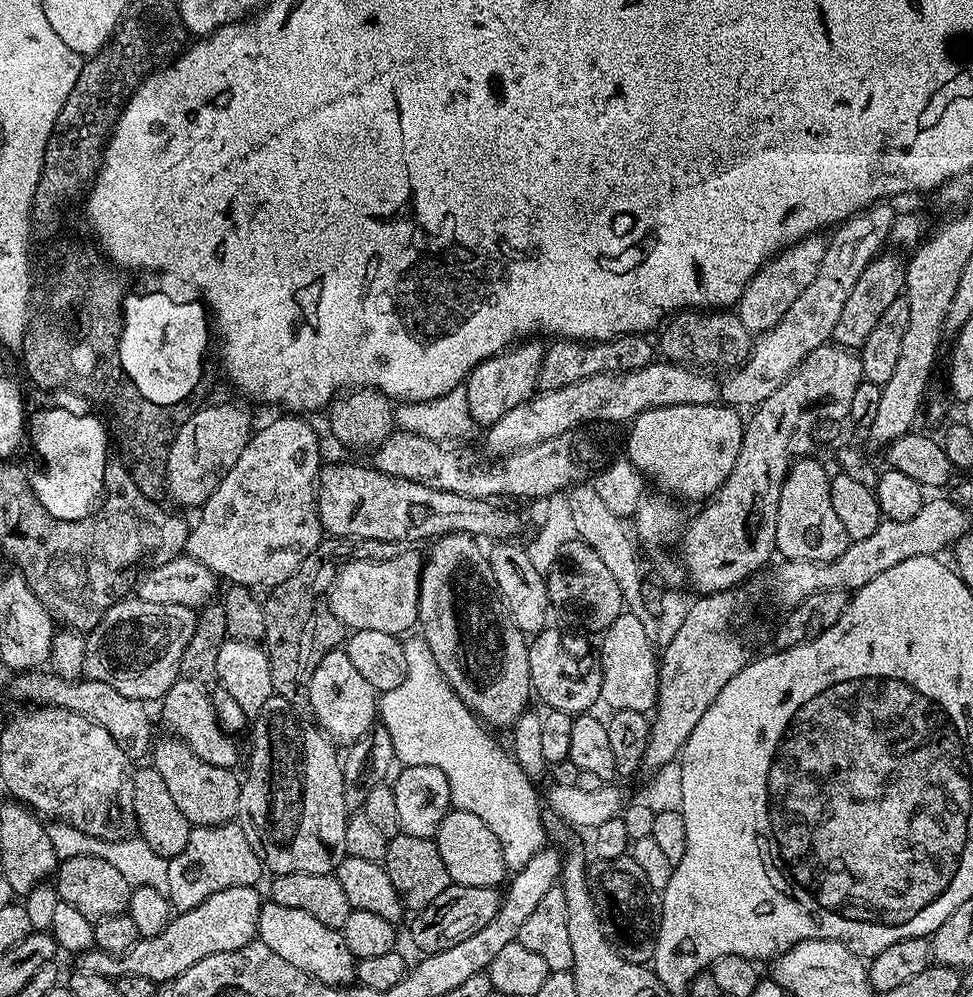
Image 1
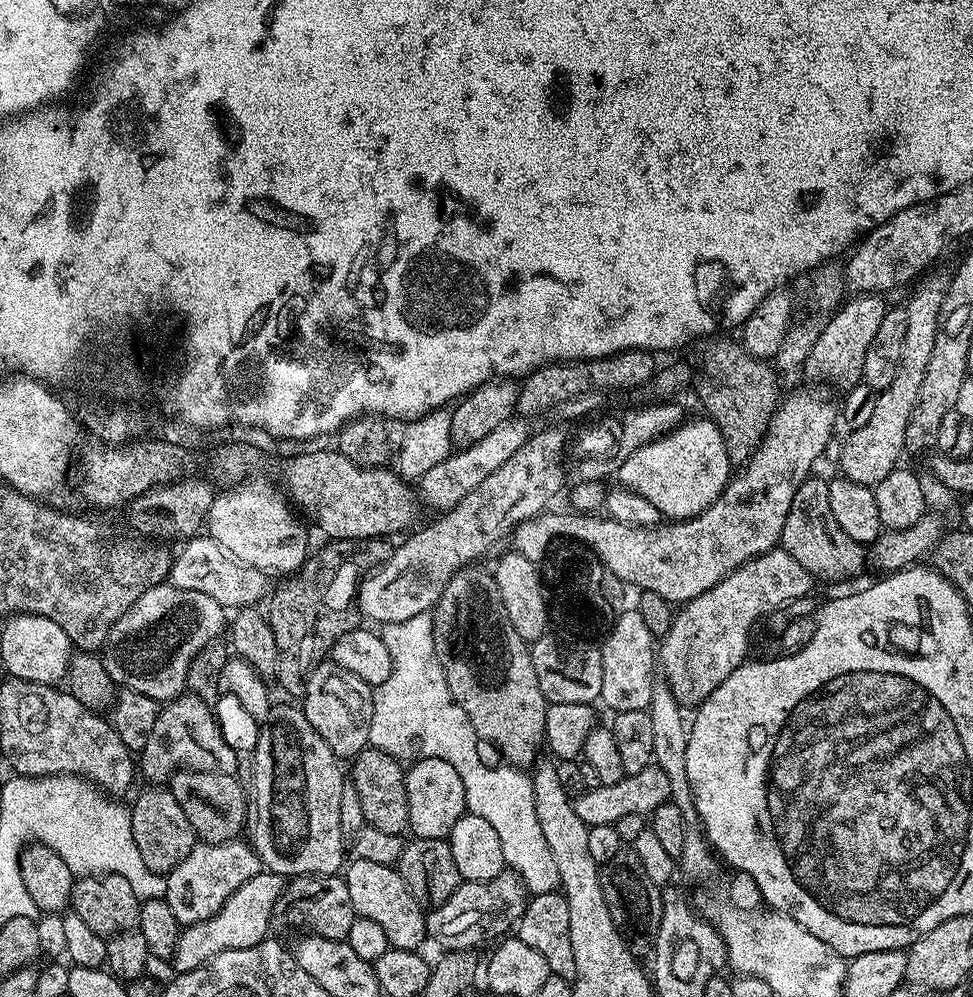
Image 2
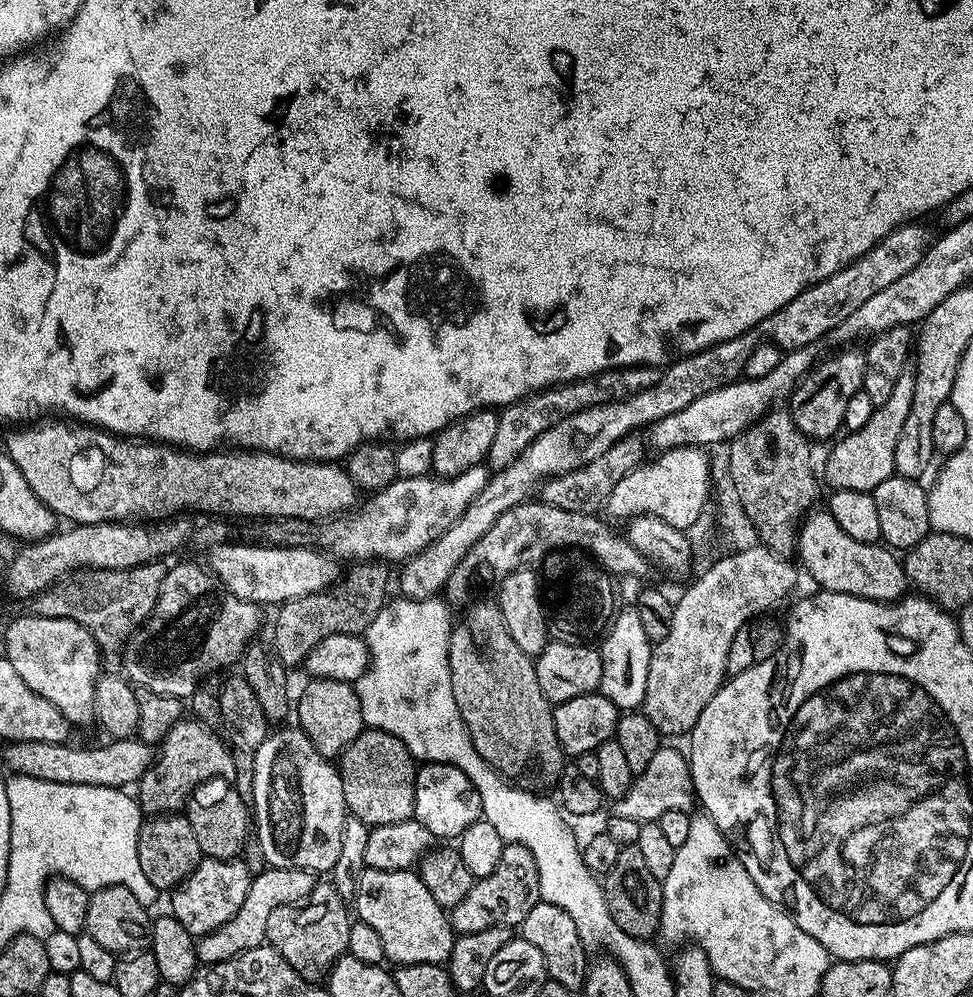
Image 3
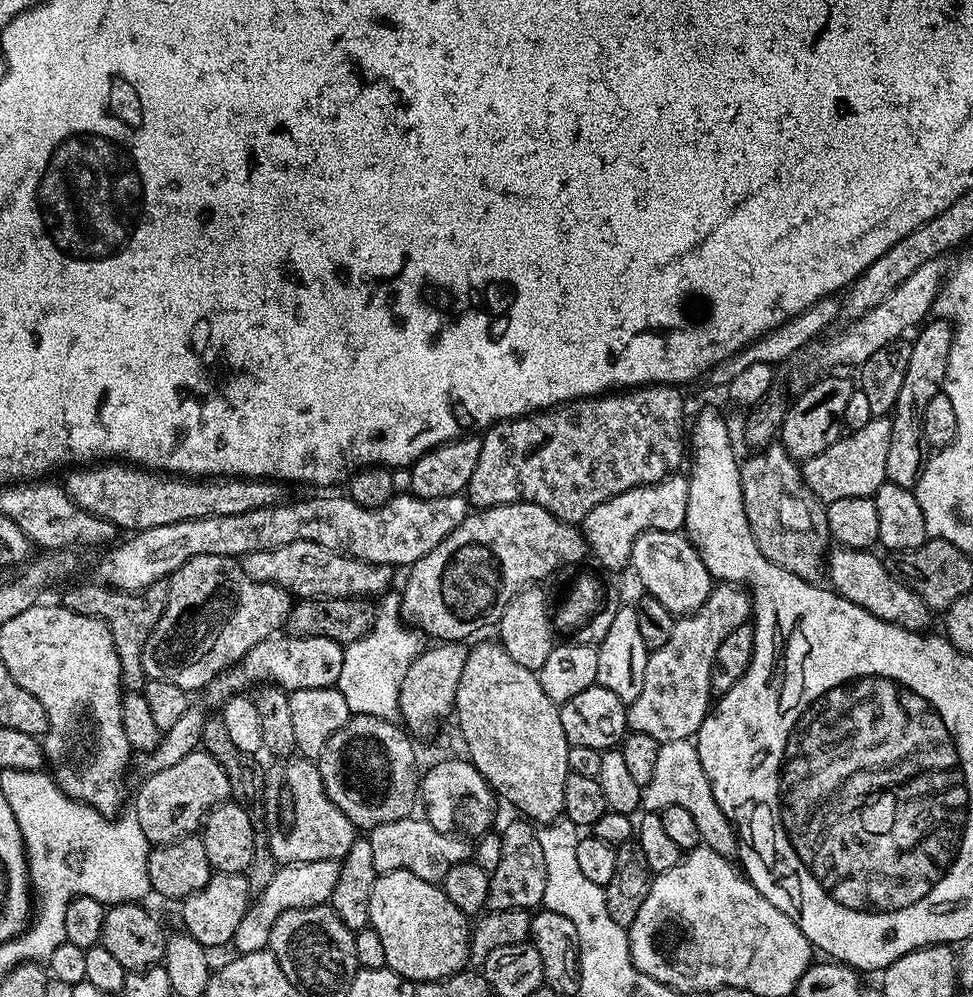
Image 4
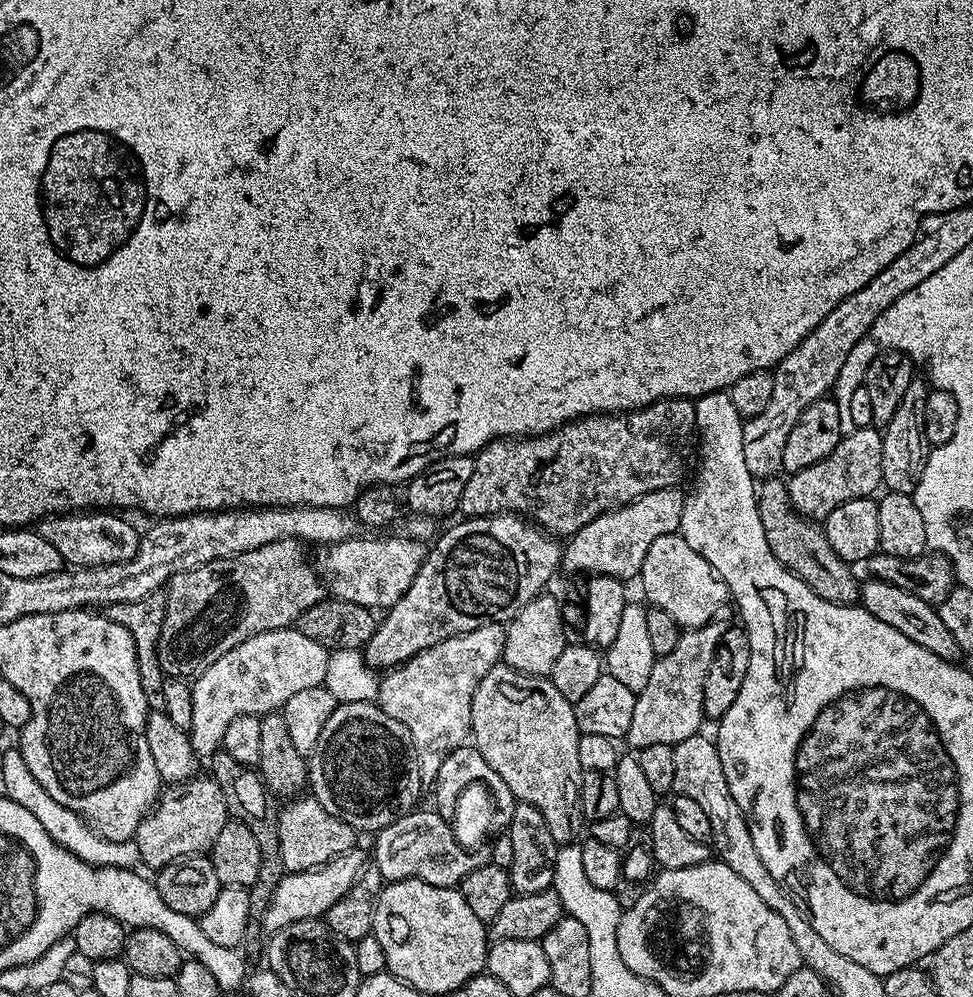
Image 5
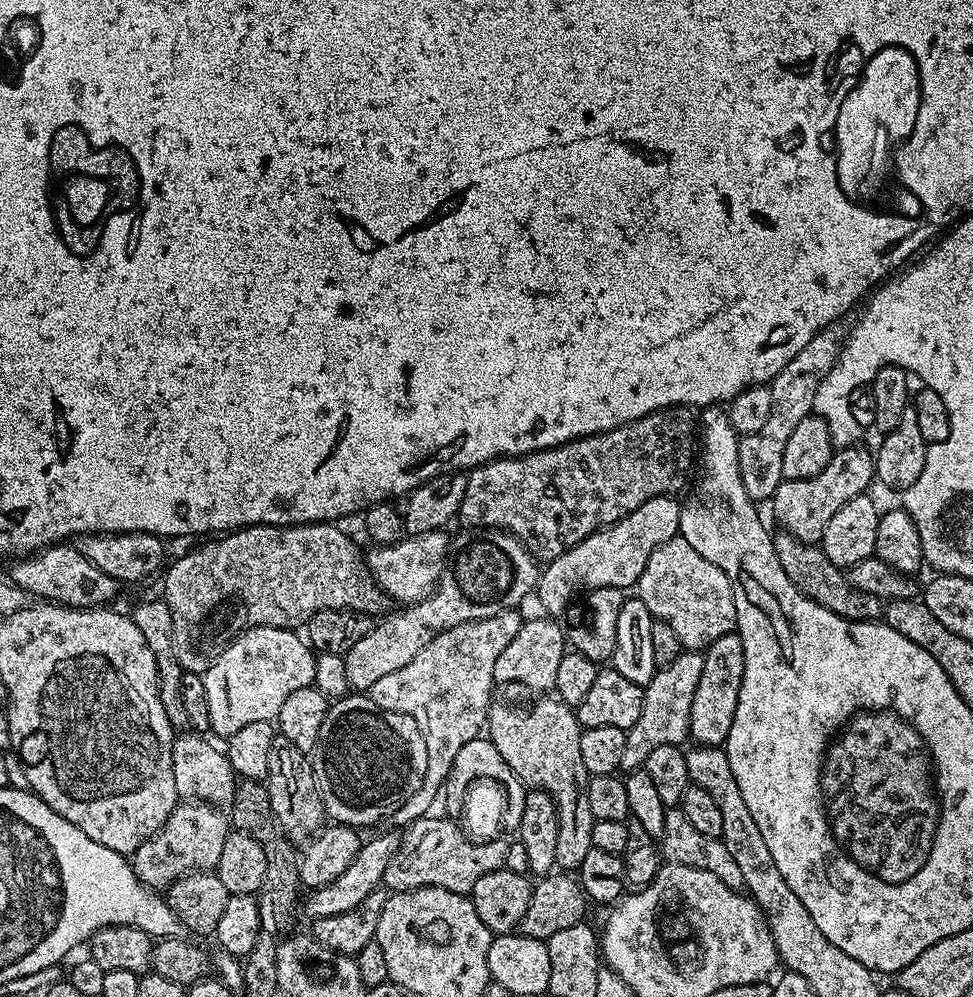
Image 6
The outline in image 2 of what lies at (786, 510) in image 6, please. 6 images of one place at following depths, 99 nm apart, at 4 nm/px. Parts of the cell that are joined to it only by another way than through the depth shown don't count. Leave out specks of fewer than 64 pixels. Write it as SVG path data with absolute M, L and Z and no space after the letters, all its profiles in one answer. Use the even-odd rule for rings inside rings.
M922 288L906 302L906 335L902 346L902 359L898 361L898 375L886 390L878 393L874 402L874 415L867 420L866 426L851 429L840 448L840 472L843 479L859 484L875 486L886 478L901 463L900 456L905 455L906 425L910 422L910 413L914 410L914 402L918 402L918 389L922 386L922 377L926 375L926 366L930 362L930 354L934 351L934 338L938 338L942 302L944 292L936 288Z

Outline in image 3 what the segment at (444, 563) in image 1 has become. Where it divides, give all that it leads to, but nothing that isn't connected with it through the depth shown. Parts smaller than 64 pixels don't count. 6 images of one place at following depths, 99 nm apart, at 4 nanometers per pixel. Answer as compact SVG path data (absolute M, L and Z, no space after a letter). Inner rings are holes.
M495 599L471 604L467 605L469 608L465 610L464 617L461 620L459 617L453 623L448 651L452 693L454 702L458 702L464 725L467 726L480 757L505 780L537 794L555 789L566 766L566 753L562 750L558 734L554 730L553 705L542 694L542 686L538 686L533 657L527 656L515 644L514 638L510 638L510 630L506 630L506 618L502 618L502 610Z

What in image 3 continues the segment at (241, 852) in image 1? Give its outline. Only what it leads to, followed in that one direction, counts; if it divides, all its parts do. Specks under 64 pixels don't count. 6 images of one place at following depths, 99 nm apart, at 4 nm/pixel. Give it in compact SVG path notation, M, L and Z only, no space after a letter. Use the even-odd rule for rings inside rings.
M201 859L199 866L192 871L181 884L171 889L172 908L170 915L178 918L182 926L193 938L199 938L218 930L218 926L226 926L234 914L242 907L246 899L246 890L250 890L252 873L245 866L243 859L210 860Z

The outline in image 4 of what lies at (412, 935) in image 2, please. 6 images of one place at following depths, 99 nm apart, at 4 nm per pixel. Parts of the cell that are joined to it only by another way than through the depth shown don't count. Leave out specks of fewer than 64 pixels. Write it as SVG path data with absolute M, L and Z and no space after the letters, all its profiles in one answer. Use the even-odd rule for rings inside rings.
M394 870L377 875L374 890L370 894L370 927L382 938L382 947L386 949L386 965L405 980L441 980L455 972L465 971L469 963L468 938L470 920L450 898L446 898L443 887L431 880L418 878L406 870Z

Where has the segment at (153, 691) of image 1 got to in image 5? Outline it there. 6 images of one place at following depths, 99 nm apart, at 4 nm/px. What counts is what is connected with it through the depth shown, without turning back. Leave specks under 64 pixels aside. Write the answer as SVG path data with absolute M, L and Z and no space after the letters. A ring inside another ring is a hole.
M279 540L270 542L270 546L258 546L258 550L246 550L237 556L206 562L194 570L170 577L166 585L166 618L158 638L158 658L165 673L172 678L201 676L222 658L222 654L226 654L226 650L234 650L234 646L246 642L246 638L254 638L254 634L293 627L303 612L325 599L325 581L310 563L304 548L299 540Z

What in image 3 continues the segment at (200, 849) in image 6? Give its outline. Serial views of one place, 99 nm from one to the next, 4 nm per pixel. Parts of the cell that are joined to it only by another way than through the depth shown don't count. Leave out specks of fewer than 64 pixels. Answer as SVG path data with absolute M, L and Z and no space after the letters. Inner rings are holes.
M181 718L164 736L158 748L158 755L153 759L152 765L146 770L146 774L138 781L138 801L140 809L149 817L155 818L161 814L176 814L187 805L192 791L202 782L222 778L232 782L235 778L236 756L222 741L217 733L200 723L195 718Z

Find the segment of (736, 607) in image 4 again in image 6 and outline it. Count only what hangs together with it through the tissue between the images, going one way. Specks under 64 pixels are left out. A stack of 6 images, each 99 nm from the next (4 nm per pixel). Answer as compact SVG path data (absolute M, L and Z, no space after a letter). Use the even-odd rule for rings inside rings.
M681 651L670 666L657 668L650 683L643 685L642 714L638 714L638 722L634 722L634 726L626 729L628 737L620 763L625 773L643 768L646 758L650 758L651 752L658 750L658 746L683 745L689 739L690 706L694 702L694 690L698 690L698 678L702 678L703 661L703 651Z

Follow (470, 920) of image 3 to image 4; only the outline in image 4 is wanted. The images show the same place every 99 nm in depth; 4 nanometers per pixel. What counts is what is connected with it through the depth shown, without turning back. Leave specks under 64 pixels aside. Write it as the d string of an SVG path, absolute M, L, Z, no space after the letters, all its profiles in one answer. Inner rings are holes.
M515 818L500 832L502 862L488 879L488 903L491 910L536 910L546 894L546 854L542 850L539 831L527 819Z

